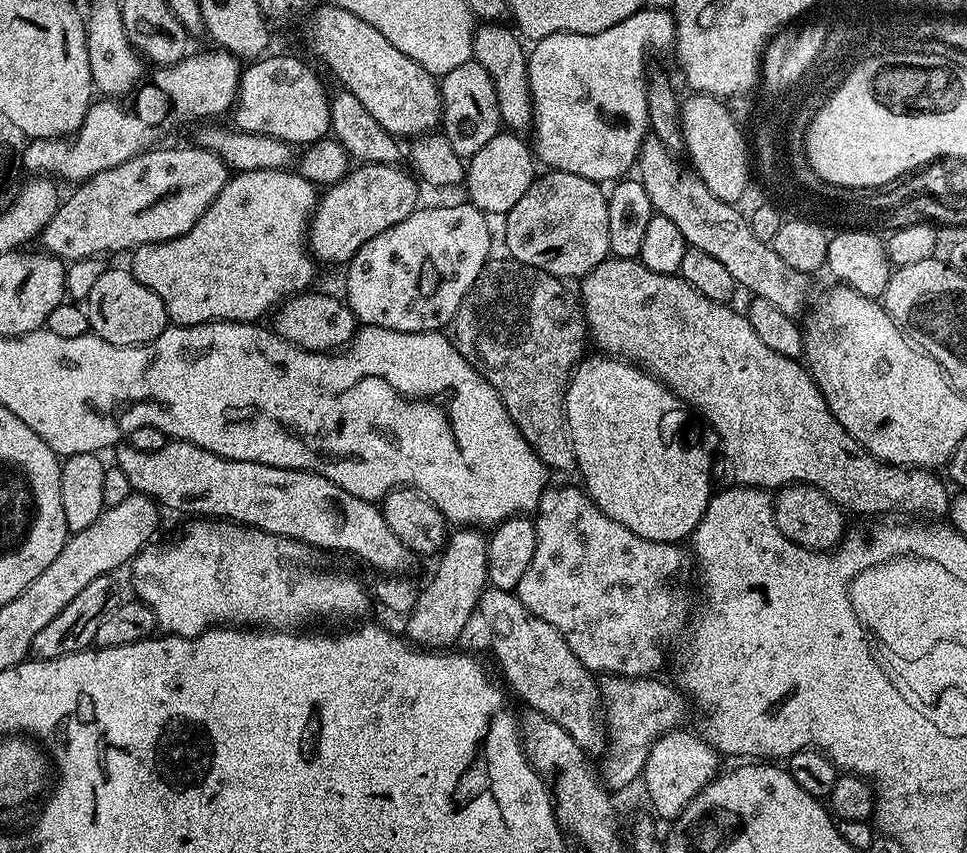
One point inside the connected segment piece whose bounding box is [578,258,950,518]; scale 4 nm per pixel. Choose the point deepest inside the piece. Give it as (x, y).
(775, 428)

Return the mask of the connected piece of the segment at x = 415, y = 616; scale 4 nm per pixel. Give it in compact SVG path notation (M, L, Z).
M457 527L448 537L443 552L439 553L440 565L432 581L420 590L411 612L407 613L406 636L421 650L448 650L464 632L468 619L477 611L480 593L488 583L488 536L476 528Z

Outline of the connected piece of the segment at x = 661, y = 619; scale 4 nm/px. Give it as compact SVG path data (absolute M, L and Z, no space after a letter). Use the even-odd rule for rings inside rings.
M580 486L545 488L534 519L536 560L522 574L515 596L558 630L592 674L659 673L664 643L689 615L688 592L679 580L683 547L638 538L606 515Z

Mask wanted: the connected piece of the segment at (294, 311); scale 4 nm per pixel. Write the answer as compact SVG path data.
M307 292L297 293L288 297L283 304L275 309L276 324L274 331L277 336L290 342L296 348L307 352L335 353L343 350L351 344L352 339L358 331L356 315L348 308L347 303L339 295L331 296L328 292Z

